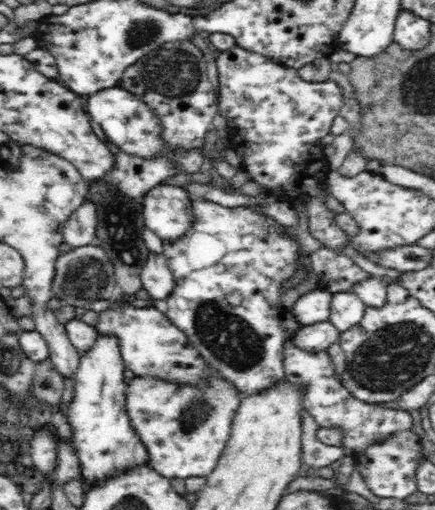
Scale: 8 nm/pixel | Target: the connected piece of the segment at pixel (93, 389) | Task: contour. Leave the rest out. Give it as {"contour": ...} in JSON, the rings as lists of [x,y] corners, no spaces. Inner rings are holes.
{"contour":[[[98,334],[94,347],[81,354],[74,380],[75,397],[68,405],[67,418],[73,432],[71,446],[79,458],[85,486],[88,488],[105,481],[107,476],[149,464],[147,448],[135,434],[127,414],[126,388],[129,383],[125,383],[124,362],[115,335]]]}

